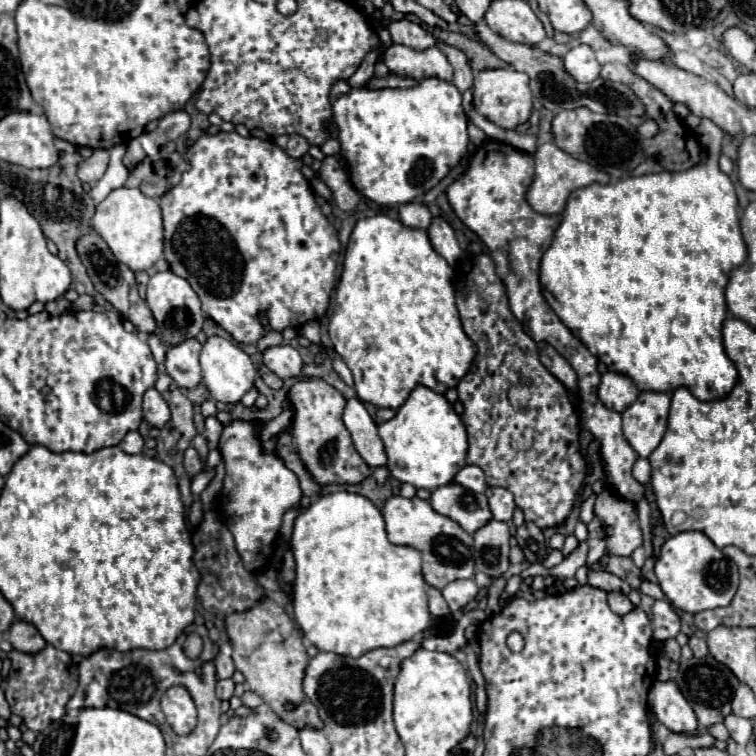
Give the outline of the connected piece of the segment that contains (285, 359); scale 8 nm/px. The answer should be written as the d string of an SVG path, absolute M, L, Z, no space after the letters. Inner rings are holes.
M275 345L275 347L267 347L263 351L263 365L267 365L267 369L271 369L281 379L289 379L289 377L299 375L303 361L295 347Z

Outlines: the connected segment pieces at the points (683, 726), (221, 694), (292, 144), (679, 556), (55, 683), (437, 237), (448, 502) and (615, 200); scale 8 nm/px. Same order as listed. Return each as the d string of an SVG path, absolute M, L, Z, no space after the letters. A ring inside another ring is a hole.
M673 681L655 683L649 691L649 707L657 719L671 731L683 735L699 735L699 723L695 719L693 707L681 695L679 687Z
M219 679L217 681L217 697L221 701L229 701L231 695L233 695L233 689L235 689L233 679Z
M281 135L281 137L275 137L275 143L281 145L291 157L303 157L309 149L309 143L299 135Z
M685 531L669 537L657 555L655 575L667 601L675 609L687 613L727 607L739 587L735 563L727 559L721 549L717 549L701 531Z
M47 645L37 655L11 651L9 659L11 671L5 683L5 697L11 705L11 711L23 717L31 731L43 731L51 721L57 721L65 715L65 703L77 689L77 665L73 663L71 655L51 645Z
M437 217L437 219L433 219L433 223L427 229L427 233L429 233L429 239L431 239L433 249L441 257L445 257L445 261L449 265L455 267L459 263L459 259L461 259L461 247L457 243L457 237L455 237L451 225L447 221L443 221L441 217Z
M449 483L431 491L429 503L437 513L459 523L469 535L473 535L491 519L487 497L473 493L457 483Z
M703 118L696 129L696 135L701 145L709 148L709 161L705 165L695 165L687 171L681 173L651 173L651 175L641 175L641 177L629 177L621 179L617 183L593 183L583 189L575 189L569 195L567 207L563 211L563 221L559 229L553 235L553 241L549 249L545 251L541 259L541 287L547 303L551 309L559 315L559 319L571 329L575 337L583 341L583 345L607 365L609 371L623 373L635 381L635 385L641 391L675 391L679 387L687 387L693 391L693 395L701 401L713 401L713 399L723 399L737 383L737 369L733 361L727 357L723 349L723 337L721 337L721 325L727 317L727 307L725 307L725 285L727 285L727 275L731 269L739 267L745 257L745 241L739 231L739 217L737 217L737 195L731 179L719 171L717 157L721 154L721 144L724 132L711 120Z

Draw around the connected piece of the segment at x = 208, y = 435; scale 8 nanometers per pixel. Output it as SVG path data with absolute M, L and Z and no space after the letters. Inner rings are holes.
M215 417L205 419L205 431L203 431L203 437L207 439L209 449L217 449L217 445L219 445L219 437L221 437L221 431L223 431L223 425L221 425Z

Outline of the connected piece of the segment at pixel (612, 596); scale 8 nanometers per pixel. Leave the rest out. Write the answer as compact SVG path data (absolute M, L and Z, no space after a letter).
M609 593L609 607L615 611L615 613L619 613L619 615L625 615L625 613L629 613L631 609L633 609L633 605L631 605L631 601L627 599L627 595L623 595L623 593Z

